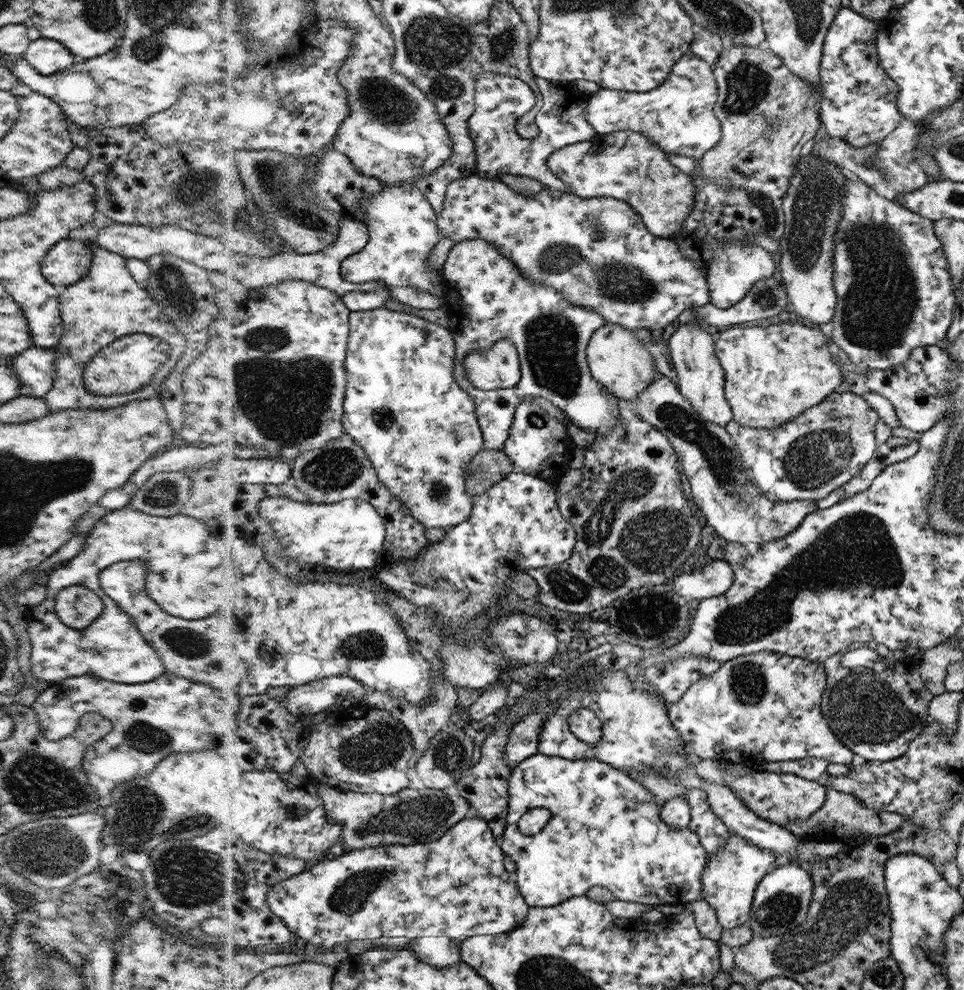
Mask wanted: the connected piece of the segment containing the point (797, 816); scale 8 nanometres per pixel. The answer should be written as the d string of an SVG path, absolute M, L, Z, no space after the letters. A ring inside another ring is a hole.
M722 767L722 774L726 786L756 815L784 828L788 826L788 822L804 822L814 817L827 801L828 790L823 784L795 774L768 772L757 767L747 775L735 775L734 772L724 771Z

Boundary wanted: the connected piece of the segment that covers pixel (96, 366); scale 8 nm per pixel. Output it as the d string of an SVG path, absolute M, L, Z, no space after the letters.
M133 333L114 340L100 349L84 370L84 385L91 394L99 396L132 394L152 381L167 362L170 346L160 338L145 333Z

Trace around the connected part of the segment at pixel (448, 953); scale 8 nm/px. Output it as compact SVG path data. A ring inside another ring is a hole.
M422 937L412 939L409 944L410 950L415 950L424 962L431 963L431 965L435 967L449 967L464 961L462 947L462 942L448 937Z

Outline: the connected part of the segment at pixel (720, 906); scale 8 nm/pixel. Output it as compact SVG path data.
M730 833L724 850L709 856L703 877L703 899L716 912L716 919L723 930L747 924L751 918L755 890L777 861L770 850L754 846L744 837Z

